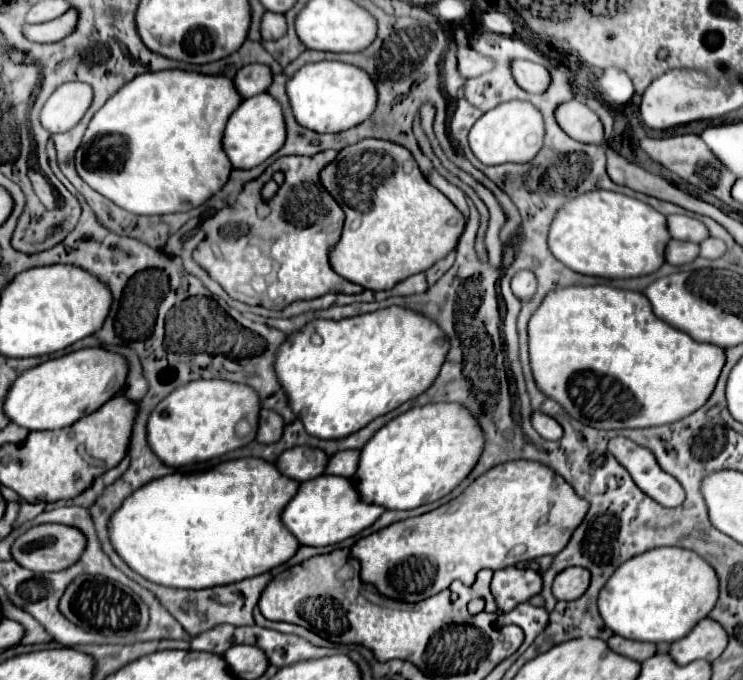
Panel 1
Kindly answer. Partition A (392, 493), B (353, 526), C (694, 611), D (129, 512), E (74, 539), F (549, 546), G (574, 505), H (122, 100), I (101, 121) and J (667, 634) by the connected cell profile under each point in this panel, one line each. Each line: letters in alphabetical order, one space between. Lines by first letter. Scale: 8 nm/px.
A
B
C J
D
E
F G
H I

